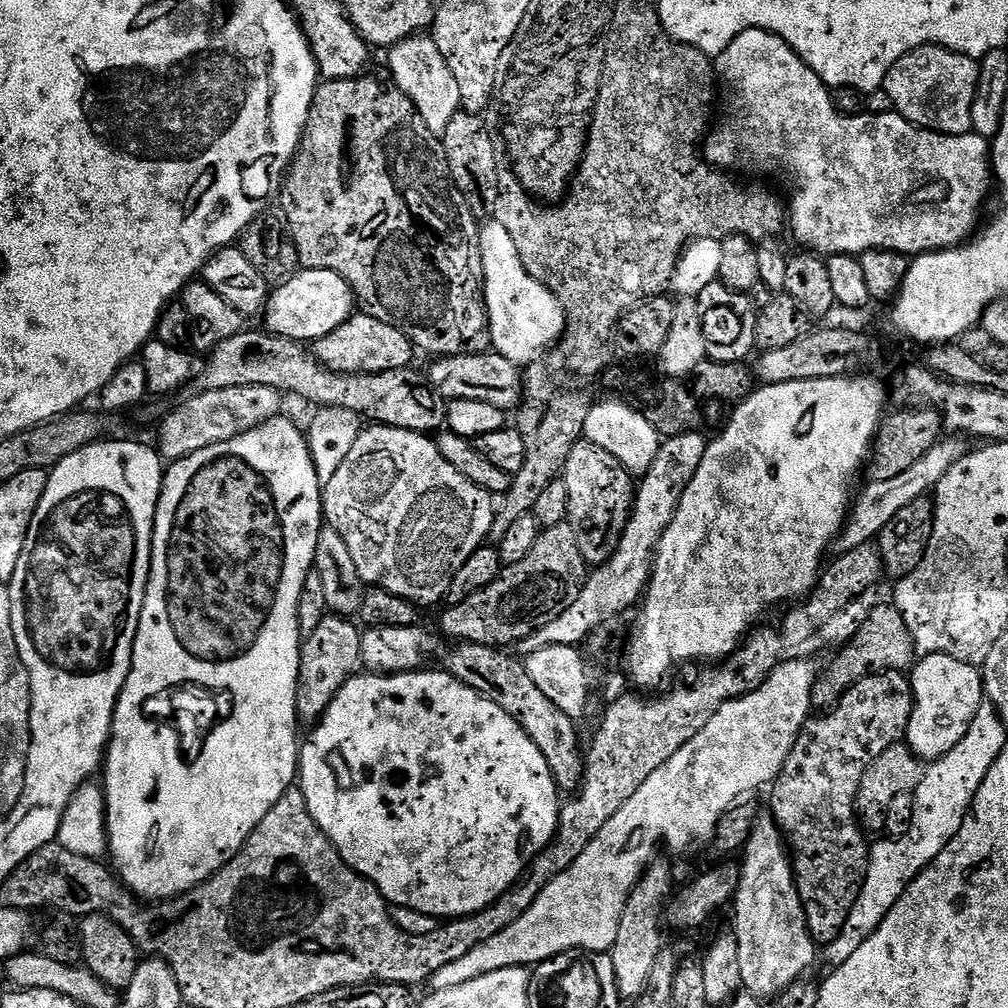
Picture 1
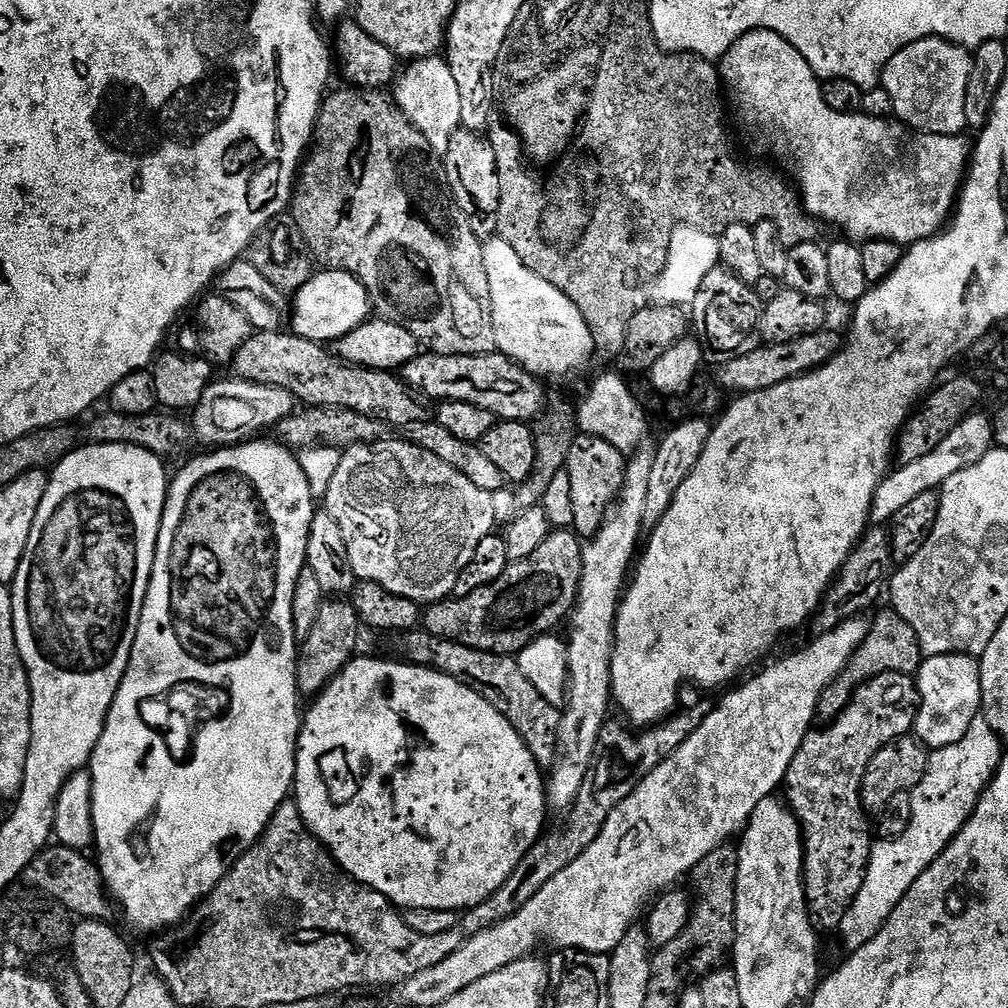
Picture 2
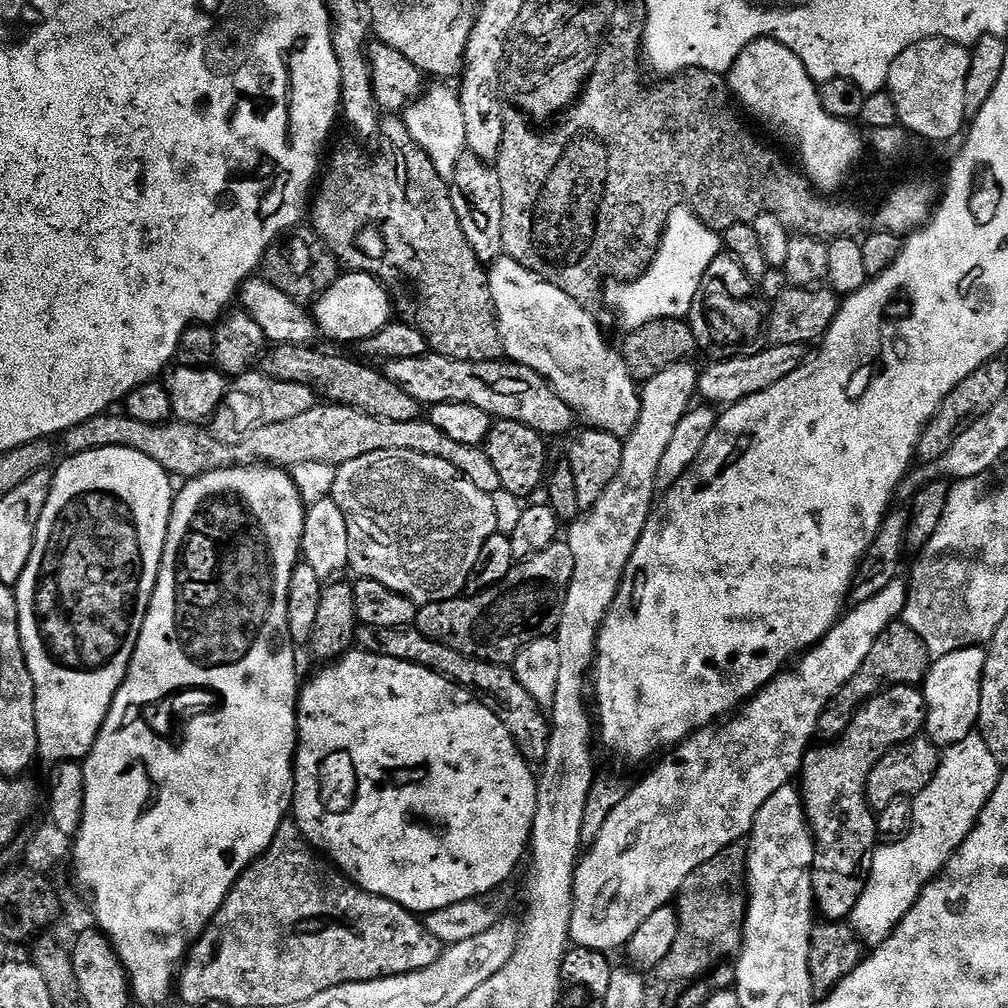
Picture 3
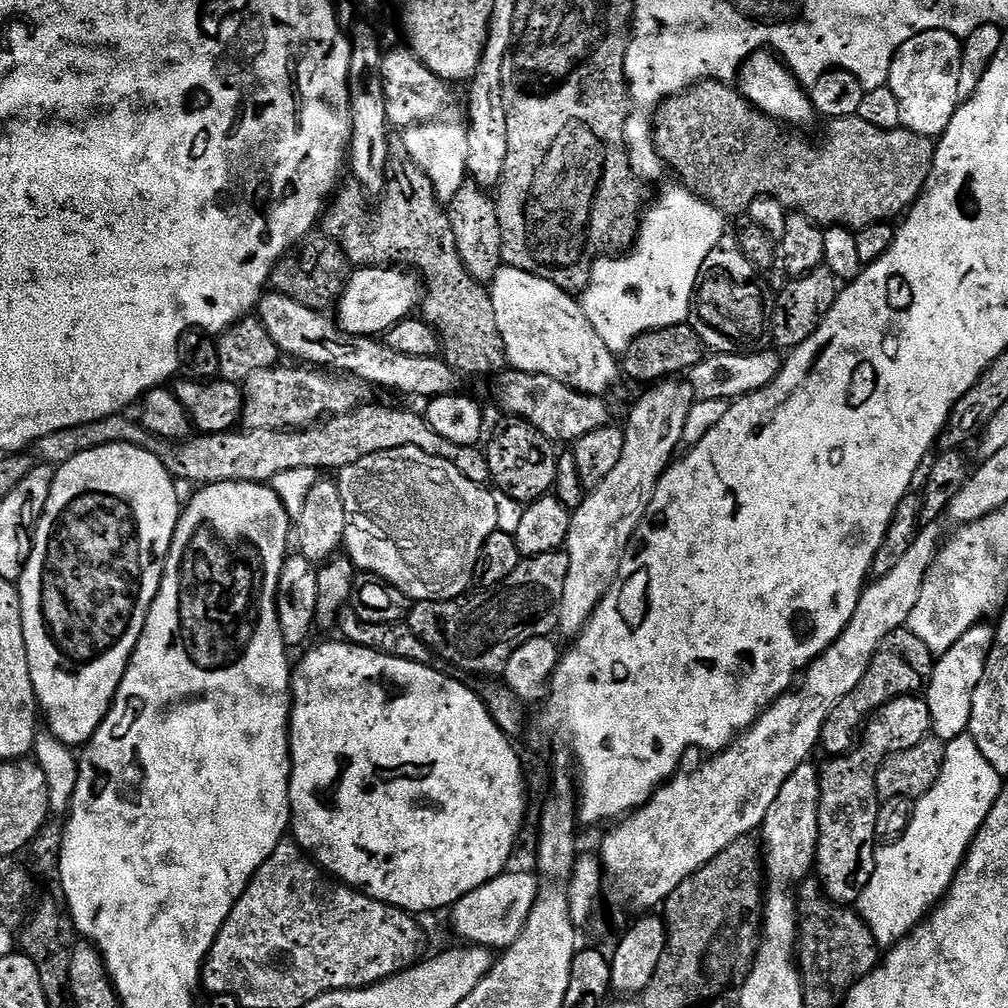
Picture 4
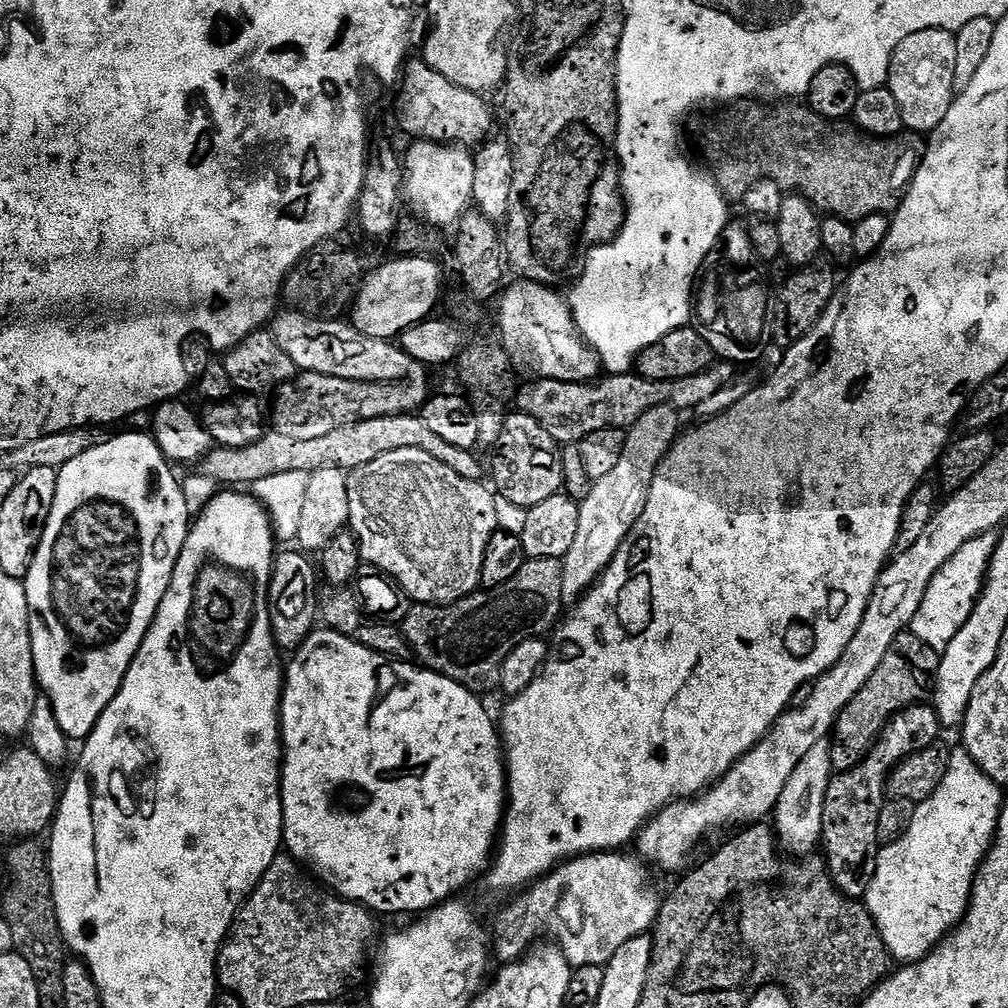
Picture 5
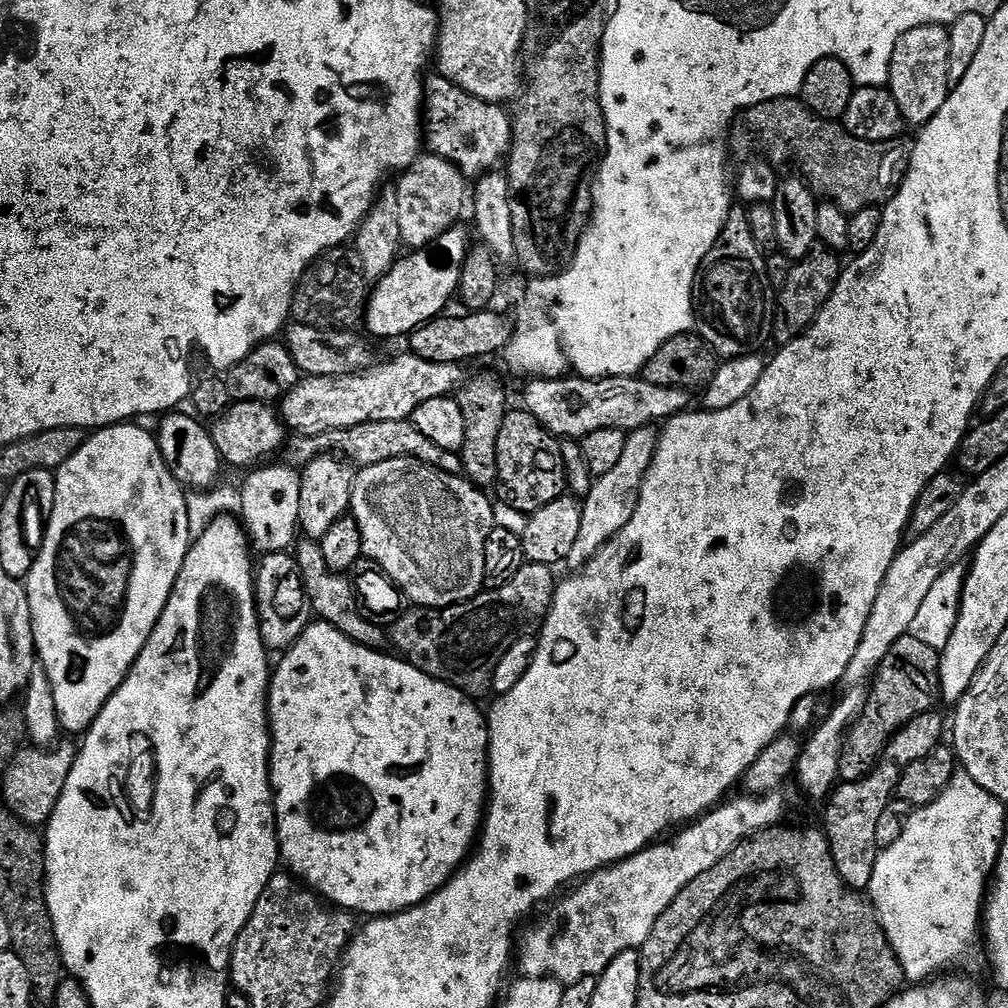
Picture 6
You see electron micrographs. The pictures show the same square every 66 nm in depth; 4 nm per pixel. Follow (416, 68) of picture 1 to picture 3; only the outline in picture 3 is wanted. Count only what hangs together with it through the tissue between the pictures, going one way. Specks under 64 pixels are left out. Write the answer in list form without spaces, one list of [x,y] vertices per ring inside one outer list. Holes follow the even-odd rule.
[[[429,83],[404,109],[402,119],[406,130],[410,130],[410,138],[414,138],[414,142],[418,142],[422,150],[426,150],[430,162],[434,162],[434,170],[438,170],[438,174],[442,174],[445,178],[452,178],[455,167],[458,166],[458,160],[465,154],[468,143],[459,91],[448,84],[451,83]]]

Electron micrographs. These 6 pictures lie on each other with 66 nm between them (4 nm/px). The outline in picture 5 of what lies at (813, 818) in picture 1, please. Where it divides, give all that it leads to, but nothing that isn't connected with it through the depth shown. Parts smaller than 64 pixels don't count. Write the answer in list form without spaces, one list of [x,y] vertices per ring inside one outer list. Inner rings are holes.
[[[928,702],[912,704],[888,721],[859,764],[854,764],[848,772],[833,775],[826,790],[826,806],[822,814],[822,855],[836,889],[843,896],[864,897],[872,875],[876,873],[878,814],[886,799],[885,784],[889,771],[912,753],[935,745],[940,740],[940,732],[942,725],[935,707]]]

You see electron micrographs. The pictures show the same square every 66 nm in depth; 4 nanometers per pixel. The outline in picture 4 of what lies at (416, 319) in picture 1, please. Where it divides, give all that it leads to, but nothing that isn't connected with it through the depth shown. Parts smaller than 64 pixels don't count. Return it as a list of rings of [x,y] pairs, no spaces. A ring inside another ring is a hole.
[[[403,163],[391,165],[386,195],[379,201],[380,224],[372,221],[364,205],[364,189],[356,182],[349,182],[331,197],[322,217],[323,231],[342,246],[353,266],[403,266],[418,274],[426,289],[422,296],[422,318],[436,329],[436,335],[440,337],[444,363],[461,377],[495,377],[505,371],[508,360],[489,289],[477,282],[466,266],[462,266],[451,220],[438,203],[432,183],[415,164]]]

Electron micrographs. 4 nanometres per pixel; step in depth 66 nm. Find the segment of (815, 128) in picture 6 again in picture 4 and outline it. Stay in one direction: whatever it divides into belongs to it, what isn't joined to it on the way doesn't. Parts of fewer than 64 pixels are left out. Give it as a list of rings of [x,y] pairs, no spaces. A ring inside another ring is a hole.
[[[701,80],[676,96],[669,96],[655,109],[652,141],[665,165],[680,175],[679,183],[728,218],[743,217],[751,203],[760,196],[776,199],[789,213],[800,212],[825,229],[859,230],[907,213],[932,169],[936,153],[933,137],[911,132],[903,126],[878,130],[878,126],[862,122],[860,116],[833,119],[828,126],[828,145],[819,148],[800,133],[803,131],[784,132],[785,125],[781,121],[753,108],[731,83]]]

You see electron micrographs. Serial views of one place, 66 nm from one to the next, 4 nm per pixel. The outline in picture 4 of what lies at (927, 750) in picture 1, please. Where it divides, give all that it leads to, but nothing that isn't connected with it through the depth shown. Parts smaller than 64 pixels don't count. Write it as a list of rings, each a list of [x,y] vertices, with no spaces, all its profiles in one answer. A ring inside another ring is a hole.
[[[981,622],[975,628],[966,630],[966,634],[962,634],[962,638],[958,638],[958,642],[935,661],[932,681],[926,689],[926,699],[932,719],[932,732],[943,742],[965,735],[972,722],[974,690],[978,690],[978,682],[982,682],[994,639],[993,629],[988,626]]]

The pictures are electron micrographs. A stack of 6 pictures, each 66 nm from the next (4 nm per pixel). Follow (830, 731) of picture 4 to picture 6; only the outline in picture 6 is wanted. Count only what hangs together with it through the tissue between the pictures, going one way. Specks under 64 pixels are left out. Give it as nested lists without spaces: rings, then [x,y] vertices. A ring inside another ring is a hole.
[[[910,635],[898,638],[894,646],[890,646],[890,654],[882,658],[882,662],[874,675],[871,677],[870,685],[866,692],[864,709],[848,730],[848,735],[844,737],[842,746],[842,758],[840,759],[840,780],[845,784],[858,782],[862,777],[869,776],[873,768],[880,763],[884,747],[888,745],[889,740],[895,732],[899,732],[902,726],[906,726],[918,714],[926,714],[937,707],[940,695],[940,652],[931,649],[923,642],[918,642],[917,638]]]

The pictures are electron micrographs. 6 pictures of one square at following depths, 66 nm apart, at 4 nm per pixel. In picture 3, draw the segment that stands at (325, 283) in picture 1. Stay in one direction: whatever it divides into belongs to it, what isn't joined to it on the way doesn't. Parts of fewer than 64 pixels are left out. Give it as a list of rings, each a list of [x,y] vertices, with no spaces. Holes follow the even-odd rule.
[[[348,270],[337,276],[329,288],[321,291],[314,304],[314,319],[319,335],[329,336],[340,344],[348,344],[351,340],[369,340],[378,334],[378,330],[382,330],[382,326],[389,324],[393,316],[394,300],[389,289],[365,272]]]

